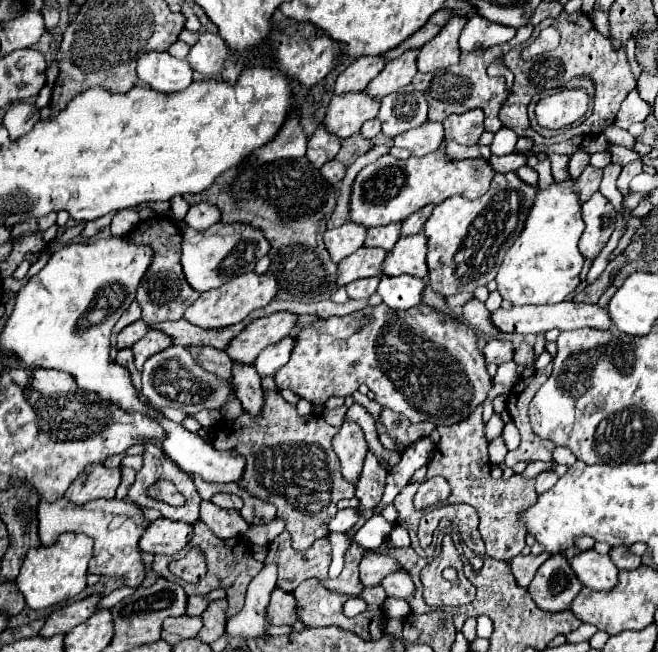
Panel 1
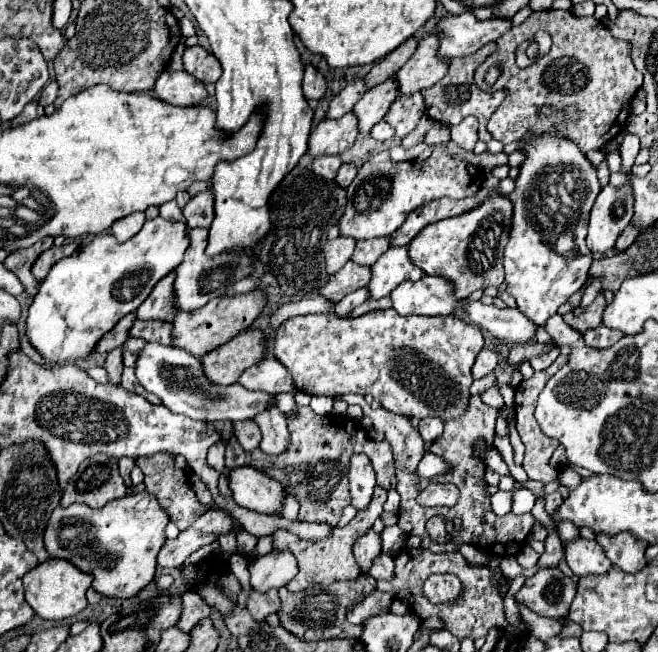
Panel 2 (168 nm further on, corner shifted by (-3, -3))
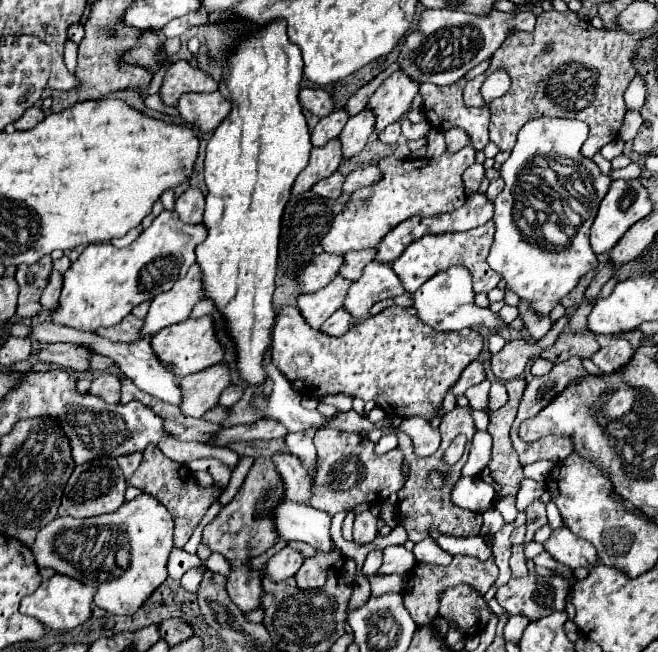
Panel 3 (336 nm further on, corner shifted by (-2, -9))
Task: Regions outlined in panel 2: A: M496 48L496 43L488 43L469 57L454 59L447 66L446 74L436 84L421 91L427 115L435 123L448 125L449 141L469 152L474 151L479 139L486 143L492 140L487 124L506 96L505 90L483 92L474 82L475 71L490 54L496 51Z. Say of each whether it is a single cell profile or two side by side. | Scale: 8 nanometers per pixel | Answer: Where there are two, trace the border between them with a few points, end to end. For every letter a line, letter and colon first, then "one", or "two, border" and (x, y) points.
A: two, border (450, 128), (464, 117), (473, 116), (478, 123), (477, 133), (479, 138)

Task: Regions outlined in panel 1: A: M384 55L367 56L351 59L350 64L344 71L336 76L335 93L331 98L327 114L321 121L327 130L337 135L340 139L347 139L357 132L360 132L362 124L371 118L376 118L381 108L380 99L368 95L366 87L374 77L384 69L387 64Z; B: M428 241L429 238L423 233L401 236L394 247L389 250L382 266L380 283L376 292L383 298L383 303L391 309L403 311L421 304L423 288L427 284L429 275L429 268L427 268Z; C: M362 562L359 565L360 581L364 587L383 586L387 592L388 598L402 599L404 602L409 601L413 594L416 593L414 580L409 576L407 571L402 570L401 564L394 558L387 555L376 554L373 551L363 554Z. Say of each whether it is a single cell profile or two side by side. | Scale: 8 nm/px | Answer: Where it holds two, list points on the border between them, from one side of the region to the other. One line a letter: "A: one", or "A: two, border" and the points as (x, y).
A: two, border (365, 90), (345, 91), (336, 94)
B: two, border (382, 274), (406, 273), (426, 280)
C: two, border (402, 570), (389, 574), (381, 582), (382, 585)

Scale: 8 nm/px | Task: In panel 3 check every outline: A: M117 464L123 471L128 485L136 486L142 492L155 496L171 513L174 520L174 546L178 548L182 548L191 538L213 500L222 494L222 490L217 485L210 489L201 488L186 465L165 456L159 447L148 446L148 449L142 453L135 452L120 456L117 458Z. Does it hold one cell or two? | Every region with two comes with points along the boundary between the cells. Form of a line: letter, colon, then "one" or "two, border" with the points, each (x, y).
A: two, border (142, 453), (136, 470), (127, 481)

